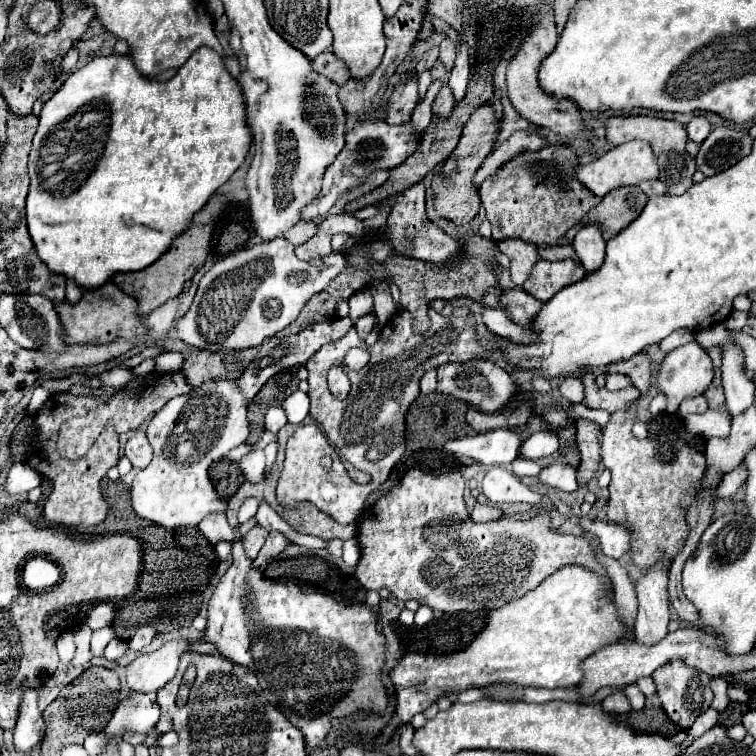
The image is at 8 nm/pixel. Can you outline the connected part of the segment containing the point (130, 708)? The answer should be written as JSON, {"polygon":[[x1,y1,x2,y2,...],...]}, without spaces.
{"polygon":[[156,692,148,694,128,694,128,698,116,708,112,720,106,726,106,732,116,738,122,732,142,732,150,734,160,720,160,708,156,704]]}

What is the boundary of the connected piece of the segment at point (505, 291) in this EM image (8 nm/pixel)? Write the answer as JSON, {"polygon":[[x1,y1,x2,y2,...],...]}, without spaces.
{"polygon":[[500,288,500,306,512,318,512,322,520,326,528,326,534,318,534,314,542,308,542,302,526,294,522,288]]}

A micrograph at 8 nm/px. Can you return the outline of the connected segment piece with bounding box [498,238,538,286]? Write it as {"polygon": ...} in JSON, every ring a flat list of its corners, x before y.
{"polygon":[[506,238,498,242,498,248,508,254,510,258,510,274,512,274,512,282,516,286,522,286,524,280,530,276,532,266,538,262,538,254,536,254,536,246,528,244,520,238]]}

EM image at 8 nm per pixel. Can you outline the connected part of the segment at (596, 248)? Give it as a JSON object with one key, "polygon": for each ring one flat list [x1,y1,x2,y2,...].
{"polygon":[[584,226,578,230,578,234,572,240,572,248,576,250,580,262,584,264,586,272,598,270,604,262,604,248,606,240,602,238,602,232,598,226]]}

